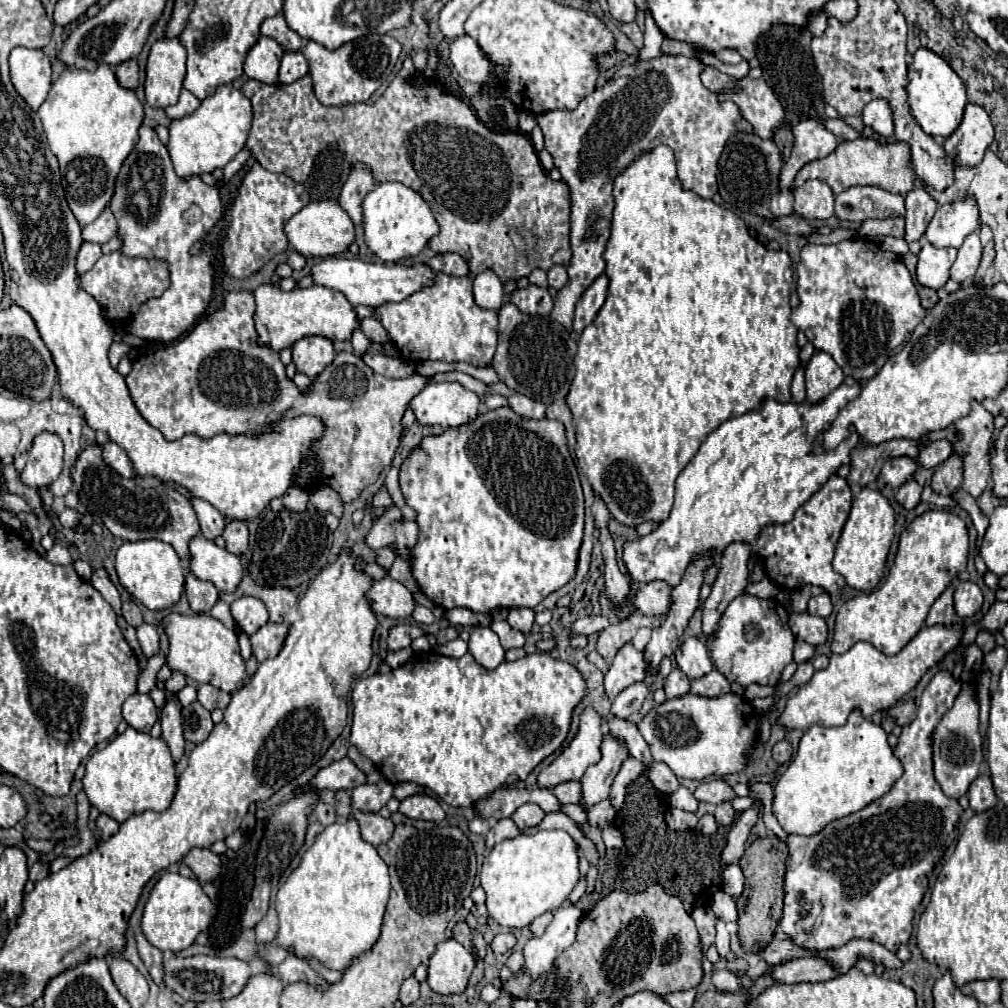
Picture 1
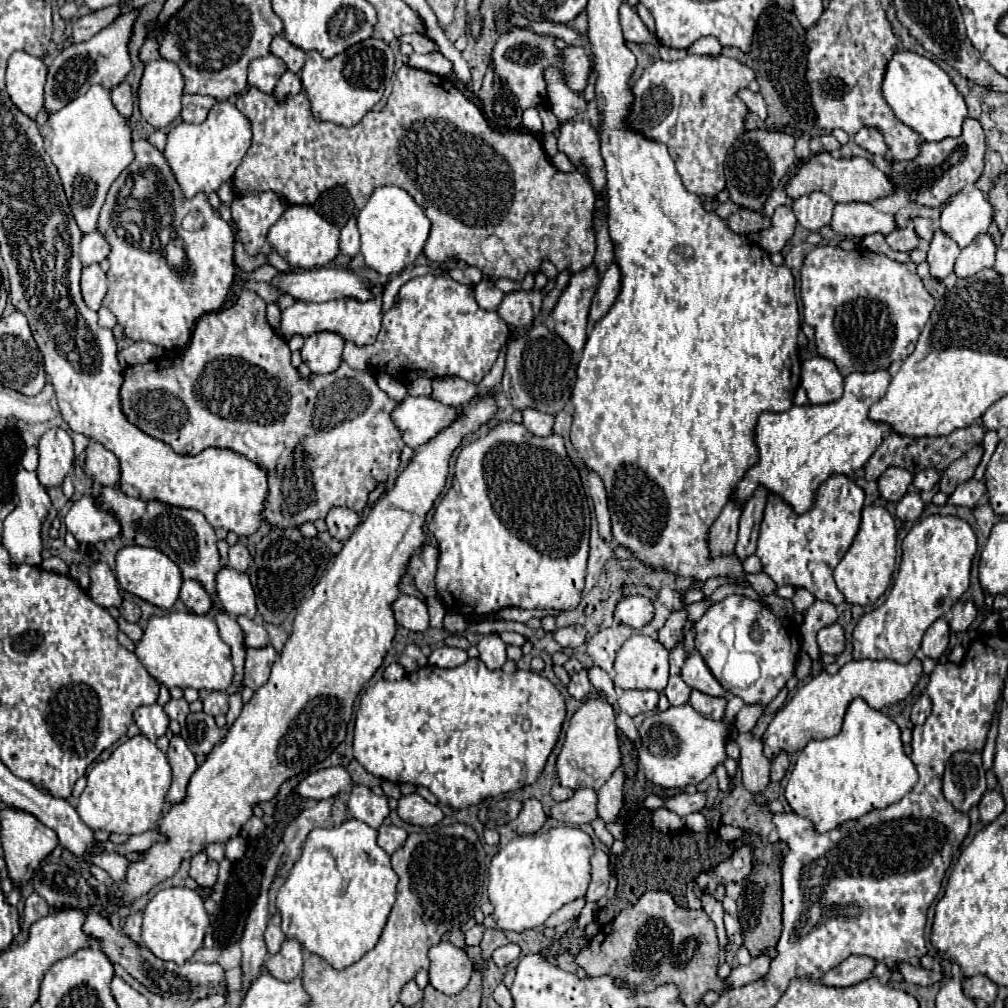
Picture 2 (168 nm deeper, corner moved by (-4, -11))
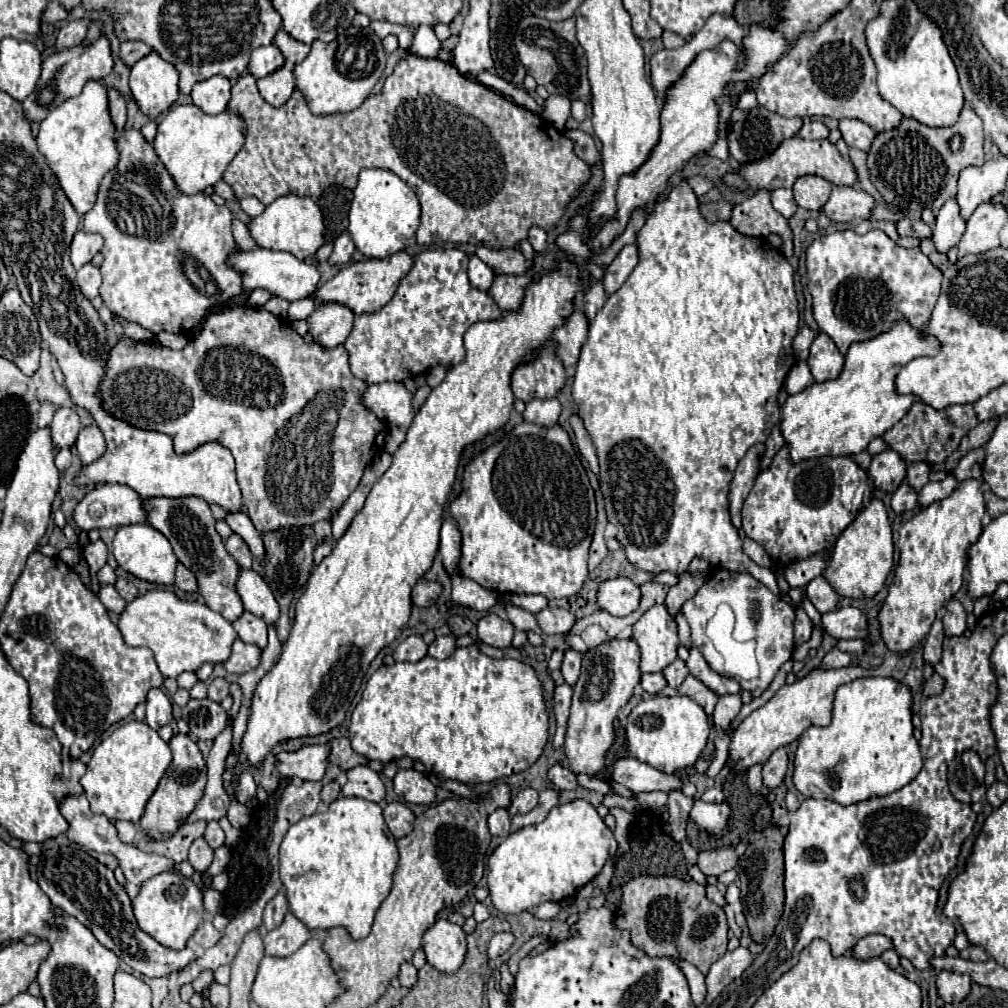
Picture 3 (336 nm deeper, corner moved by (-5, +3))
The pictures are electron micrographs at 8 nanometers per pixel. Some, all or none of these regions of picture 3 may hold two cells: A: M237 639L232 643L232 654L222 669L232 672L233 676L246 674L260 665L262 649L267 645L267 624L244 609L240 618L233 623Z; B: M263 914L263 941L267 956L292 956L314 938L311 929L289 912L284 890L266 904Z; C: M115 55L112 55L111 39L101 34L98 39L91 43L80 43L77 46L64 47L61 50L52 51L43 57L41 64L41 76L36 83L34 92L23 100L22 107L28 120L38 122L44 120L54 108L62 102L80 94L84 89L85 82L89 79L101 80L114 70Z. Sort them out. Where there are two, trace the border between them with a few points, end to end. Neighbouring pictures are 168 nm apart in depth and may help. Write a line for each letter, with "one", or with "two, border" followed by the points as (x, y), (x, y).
A: two, border (237, 638), (255, 643), (261, 649)
B: two, border (288, 911), (276, 927), (264, 931)
C: one

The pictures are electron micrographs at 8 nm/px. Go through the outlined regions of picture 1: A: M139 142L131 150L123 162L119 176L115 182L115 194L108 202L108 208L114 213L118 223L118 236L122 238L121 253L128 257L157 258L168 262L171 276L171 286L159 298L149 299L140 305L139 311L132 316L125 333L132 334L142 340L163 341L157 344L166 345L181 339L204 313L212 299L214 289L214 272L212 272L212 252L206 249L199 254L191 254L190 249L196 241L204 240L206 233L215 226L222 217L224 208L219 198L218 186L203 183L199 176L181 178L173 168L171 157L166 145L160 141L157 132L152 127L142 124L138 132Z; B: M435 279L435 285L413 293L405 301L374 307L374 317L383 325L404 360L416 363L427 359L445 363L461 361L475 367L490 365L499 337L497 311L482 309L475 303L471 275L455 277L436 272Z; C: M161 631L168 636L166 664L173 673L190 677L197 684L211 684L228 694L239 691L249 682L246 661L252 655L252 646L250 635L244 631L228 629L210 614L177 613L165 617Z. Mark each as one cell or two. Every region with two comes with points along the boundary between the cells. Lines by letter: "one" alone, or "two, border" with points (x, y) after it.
A: one
B: one
C: two, border (237, 630), (238, 647), (245, 661)

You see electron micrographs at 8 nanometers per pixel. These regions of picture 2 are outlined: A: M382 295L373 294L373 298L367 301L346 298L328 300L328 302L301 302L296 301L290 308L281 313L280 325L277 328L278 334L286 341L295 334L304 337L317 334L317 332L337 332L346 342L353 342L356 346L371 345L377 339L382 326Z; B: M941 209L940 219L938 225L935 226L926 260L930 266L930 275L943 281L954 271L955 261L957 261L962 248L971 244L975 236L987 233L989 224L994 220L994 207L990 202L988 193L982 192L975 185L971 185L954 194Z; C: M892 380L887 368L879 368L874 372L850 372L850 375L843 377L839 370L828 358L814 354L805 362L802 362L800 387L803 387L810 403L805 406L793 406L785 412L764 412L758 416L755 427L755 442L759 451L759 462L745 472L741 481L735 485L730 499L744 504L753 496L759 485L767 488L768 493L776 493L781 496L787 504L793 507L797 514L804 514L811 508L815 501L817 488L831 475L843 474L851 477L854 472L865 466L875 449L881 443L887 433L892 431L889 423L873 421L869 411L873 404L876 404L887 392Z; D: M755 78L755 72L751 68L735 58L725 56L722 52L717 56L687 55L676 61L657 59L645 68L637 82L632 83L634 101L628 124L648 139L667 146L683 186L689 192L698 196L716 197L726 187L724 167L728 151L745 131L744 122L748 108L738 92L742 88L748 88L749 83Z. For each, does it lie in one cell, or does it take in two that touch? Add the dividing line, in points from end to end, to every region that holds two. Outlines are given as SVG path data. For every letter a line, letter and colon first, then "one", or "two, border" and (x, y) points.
A: one
B: two, border (938, 224), (949, 236), (961, 249)
C: two, border (845, 377), (842, 394), (837, 399), (827, 403), (809, 403)
D: one

